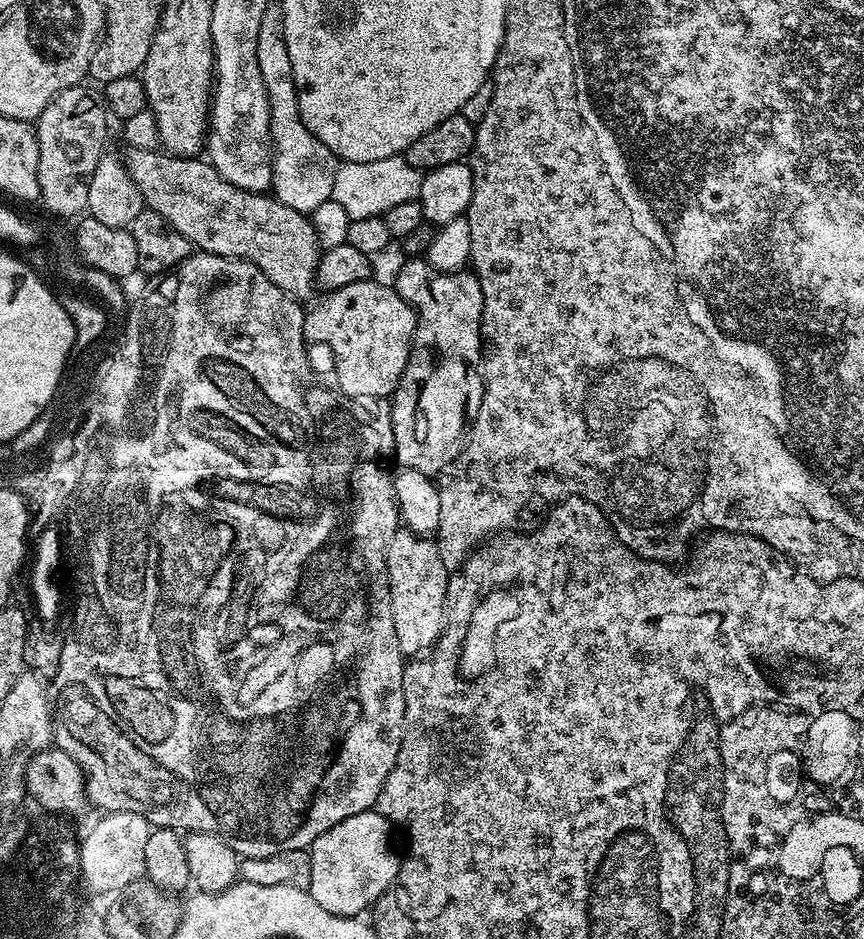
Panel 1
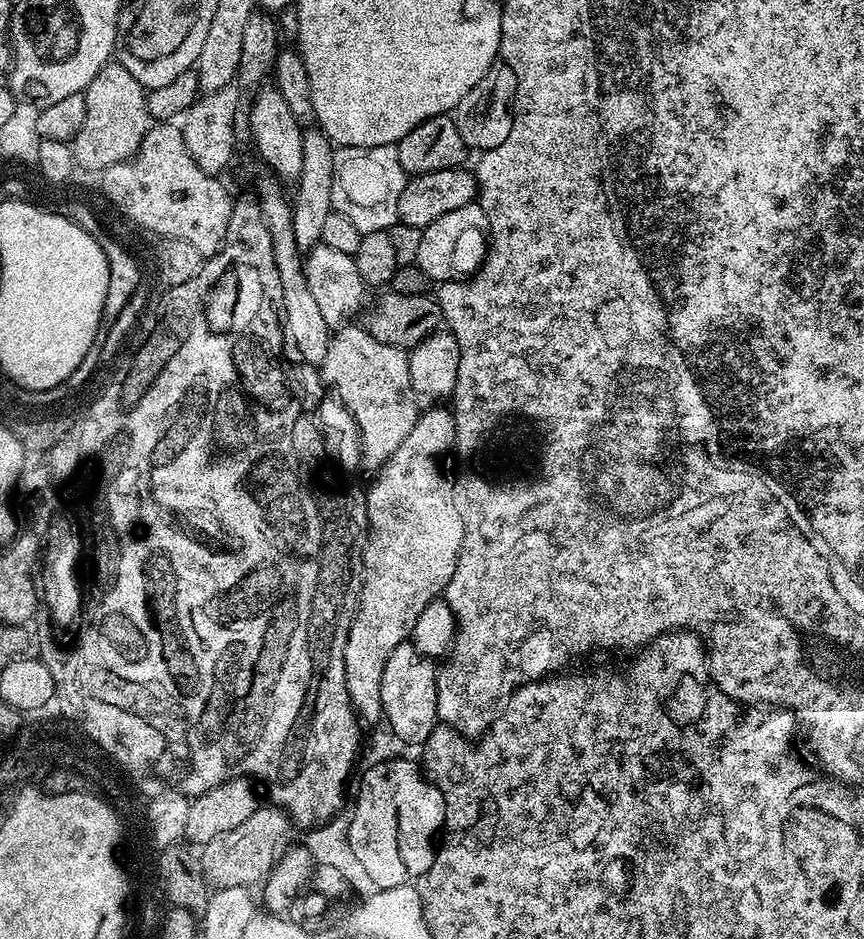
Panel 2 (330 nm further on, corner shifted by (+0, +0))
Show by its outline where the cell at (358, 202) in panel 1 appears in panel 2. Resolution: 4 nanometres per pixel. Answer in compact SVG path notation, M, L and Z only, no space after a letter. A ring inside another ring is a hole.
M395 144L386 146L337 147L333 151L332 207L346 214L358 230L365 232L387 232L398 222L398 198L406 183L406 173L398 162Z

